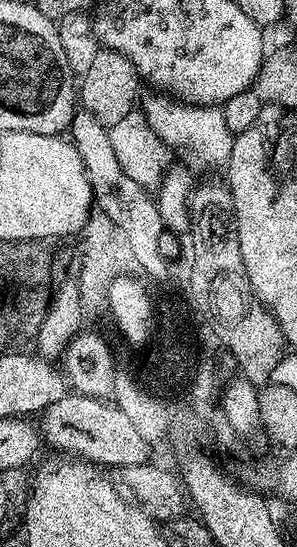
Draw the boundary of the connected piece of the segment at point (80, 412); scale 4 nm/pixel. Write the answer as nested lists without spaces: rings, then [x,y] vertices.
[[[69,392],[58,402],[48,404],[40,419],[43,441],[62,451],[59,453],[84,459],[104,468],[129,468],[149,463],[151,459],[151,441],[139,435],[126,413],[112,402]]]

